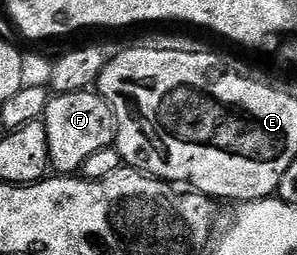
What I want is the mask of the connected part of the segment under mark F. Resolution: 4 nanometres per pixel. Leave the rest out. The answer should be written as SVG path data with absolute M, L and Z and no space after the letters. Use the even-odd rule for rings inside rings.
M97 92L60 93L51 96L44 114L48 135L48 155L53 172L74 175L81 170L84 159L96 151L111 148L116 141L114 113L109 103Z

